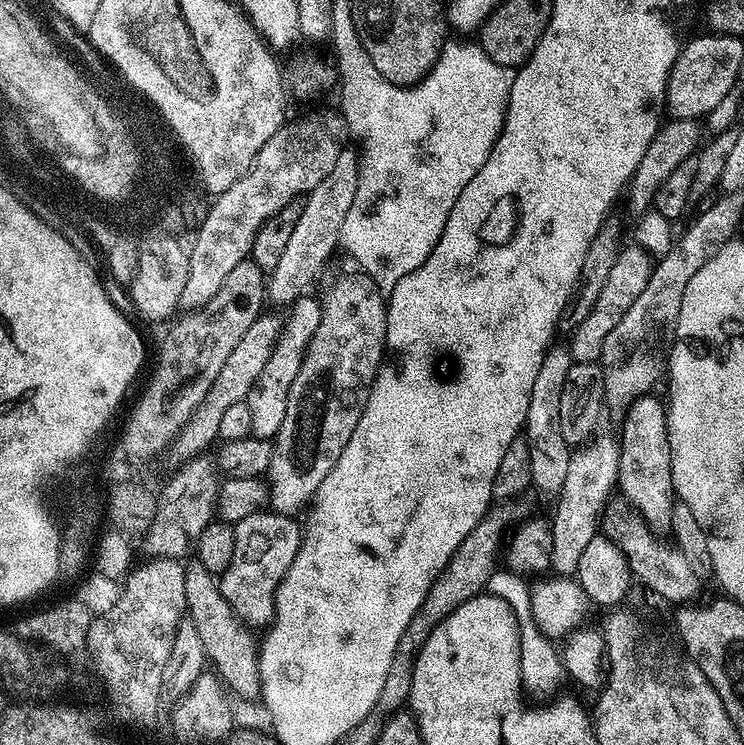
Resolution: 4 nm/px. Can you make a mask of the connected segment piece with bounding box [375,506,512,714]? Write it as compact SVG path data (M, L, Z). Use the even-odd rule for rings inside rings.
M493 507L476 523L474 530L470 534L466 534L462 546L458 548L454 558L446 566L446 570L442 570L442 574L434 582L434 586L430 588L430 594L426 594L424 604L418 606L418 614L414 614L410 626L406 626L402 638L398 642L394 662L390 662L390 674L386 674L386 682L382 685L382 694L378 694L378 702L375 707L377 713L390 714L409 703L412 694L414 657L426 642L426 638L454 609L462 606L462 602L479 596L485 591L487 580L498 568L498 557L501 555L502 541L506 536L504 527L512 520L512 512L508 508L511 507Z

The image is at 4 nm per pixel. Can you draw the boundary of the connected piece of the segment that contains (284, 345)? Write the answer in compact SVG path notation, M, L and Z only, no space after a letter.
M305 294L291 305L290 310L292 314L287 315L283 323L277 346L247 398L253 422L252 435L259 436L261 440L275 438L282 426L282 418L286 418L286 402L290 394L290 386L294 386L294 378L298 378L298 370L305 356L308 355L308 347L312 344L312 339L320 325L322 304L319 299L315 300L312 294Z

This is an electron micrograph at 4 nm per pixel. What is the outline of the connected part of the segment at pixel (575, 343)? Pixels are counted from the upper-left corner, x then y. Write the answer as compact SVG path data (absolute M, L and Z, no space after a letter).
M639 246L621 247L618 258L610 270L610 278L606 282L606 286L602 286L602 294L598 294L598 302L594 306L594 310L590 310L590 314L582 322L582 326L578 326L570 334L570 340L572 340L570 351L575 363L594 364L601 359L606 337L612 333L618 322L622 322L626 310L634 305L638 294L645 289L650 280L653 265L653 257L648 254L646 249Z

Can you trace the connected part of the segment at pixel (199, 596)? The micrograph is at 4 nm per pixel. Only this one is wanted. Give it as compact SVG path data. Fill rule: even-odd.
M192 562L192 565L189 563L185 567L184 577L186 616L194 622L194 627L202 637L207 663L233 697L241 696L244 700L257 699L260 696L260 653L257 637L252 637L253 629L240 620L238 614L234 614L230 602L226 602L226 598L220 593L217 577L206 570L206 566L199 562Z

